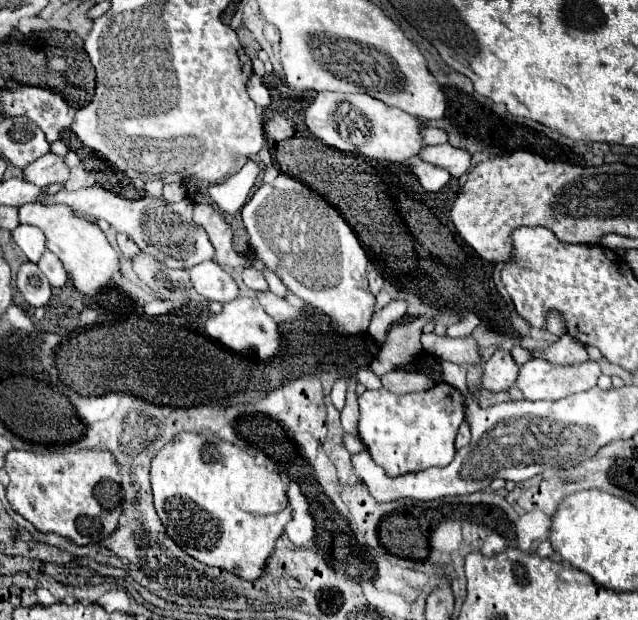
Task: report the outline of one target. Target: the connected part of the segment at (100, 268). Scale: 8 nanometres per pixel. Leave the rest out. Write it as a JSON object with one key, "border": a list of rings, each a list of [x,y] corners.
{"border":[[[41,202],[23,204],[19,208],[19,222],[37,226],[45,234],[47,248],[59,256],[77,290],[91,296],[111,284],[113,274],[119,270],[117,252],[111,248],[103,230],[95,222],[77,216],[67,204],[41,204]]]}

